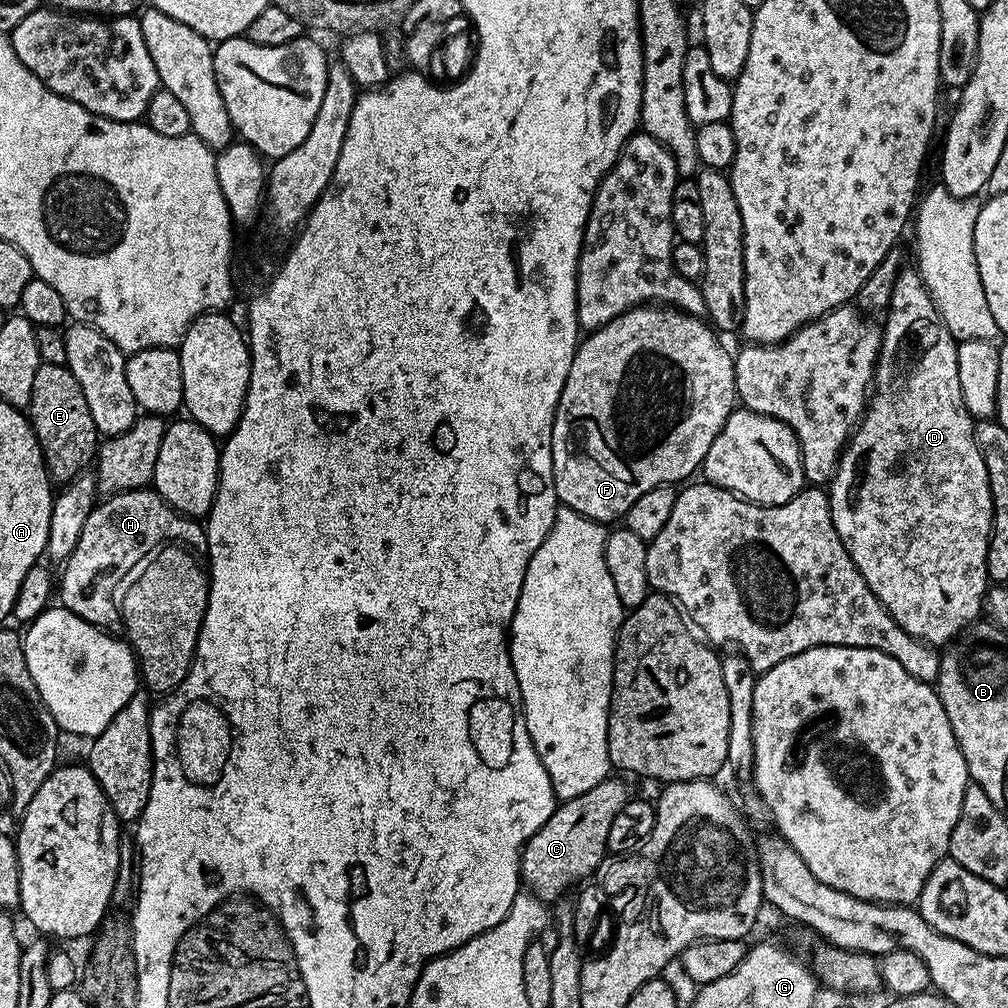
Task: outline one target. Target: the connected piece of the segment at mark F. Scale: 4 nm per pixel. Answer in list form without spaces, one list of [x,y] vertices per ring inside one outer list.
[[[675,306],[630,308],[600,328],[591,329],[581,339],[574,354],[574,362],[570,366],[570,374],[566,374],[566,386],[562,386],[562,394],[558,398],[552,427],[552,477],[556,487],[556,499],[563,507],[573,508],[578,514],[591,520],[619,521],[628,513],[630,506],[634,506],[634,502],[638,502],[638,498],[646,494],[646,490],[654,490],[663,484],[679,485],[689,479],[687,476],[695,468],[697,471],[703,465],[714,438],[718,438],[722,426],[738,404],[734,356],[720,345],[719,339],[721,337],[701,317],[692,316]]]

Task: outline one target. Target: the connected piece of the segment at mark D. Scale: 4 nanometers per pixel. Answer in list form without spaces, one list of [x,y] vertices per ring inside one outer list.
[[[901,267],[892,297],[882,320],[880,334],[880,356],[876,360],[876,370],[870,385],[870,395],[866,407],[852,433],[840,460],[836,464],[836,473],[827,485],[828,505],[832,511],[834,530],[838,530],[838,538],[842,538],[842,546],[850,554],[854,566],[866,578],[870,590],[882,602],[882,606],[906,630],[906,634],[917,636],[926,644],[947,646],[970,624],[981,619],[984,612],[984,597],[988,595],[990,581],[988,579],[988,539],[992,536],[992,495],[990,482],[986,474],[986,462],[982,458],[980,448],[976,445],[974,417],[966,410],[966,402],[962,402],[962,386],[958,382],[957,341],[945,326],[944,319],[932,301],[932,293],[926,290],[924,277],[915,267]]]

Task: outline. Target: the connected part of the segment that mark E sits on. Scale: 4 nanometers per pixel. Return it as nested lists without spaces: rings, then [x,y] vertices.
[[[41,363],[38,374],[34,374],[32,401],[28,404],[26,415],[40,443],[48,475],[57,485],[67,484],[93,463],[98,451],[94,418],[90,418],[90,406],[86,406],[78,378],[74,378],[67,366]]]

